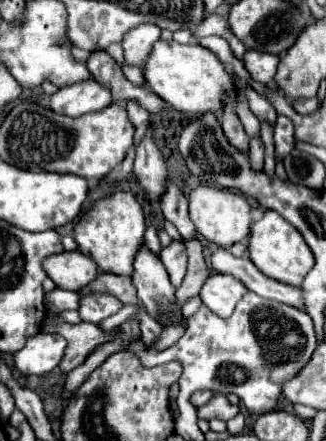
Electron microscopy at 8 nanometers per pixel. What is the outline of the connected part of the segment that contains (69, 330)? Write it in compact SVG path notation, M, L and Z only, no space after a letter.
M60 323L60 325L42 327L44 333L47 333L48 330L68 339L68 349L66 349L66 355L60 363L62 371L76 369L78 365L82 365L86 361L88 355L92 355L92 351L102 347L104 341L114 341L116 337L122 335L122 333L118 333L118 329L102 331L96 323L78 323L78 325Z

